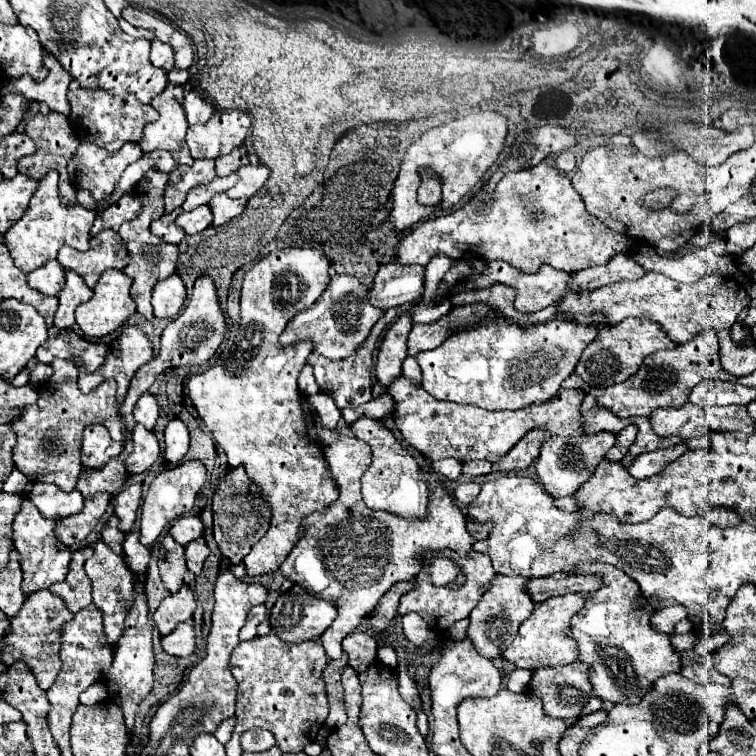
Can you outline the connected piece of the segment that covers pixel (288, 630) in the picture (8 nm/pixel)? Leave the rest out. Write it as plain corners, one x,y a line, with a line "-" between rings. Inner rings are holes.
292,586
292,590
278,596
276,604
272,606
268,620
270,620
272,634
276,634
284,642
298,644
298,642
304,642
304,640
320,638
322,632
332,624
334,618
336,618
336,606
332,602
320,600
312,594
306,594
304,588
300,588
300,586

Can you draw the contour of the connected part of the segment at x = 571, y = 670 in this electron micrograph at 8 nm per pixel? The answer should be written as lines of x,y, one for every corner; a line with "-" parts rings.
586,664
540,668
532,674
530,692
544,702
544,712
560,720
576,720
592,696

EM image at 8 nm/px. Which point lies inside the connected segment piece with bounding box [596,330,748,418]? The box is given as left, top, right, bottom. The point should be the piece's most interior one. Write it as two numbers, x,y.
666,377

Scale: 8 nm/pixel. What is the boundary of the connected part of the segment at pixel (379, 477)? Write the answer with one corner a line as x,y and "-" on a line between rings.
360,418
352,424
352,432
372,448
372,464
362,480
362,496
366,506
372,510
386,510
404,518
424,518
430,490
418,476
418,462
414,460
414,456
378,420

